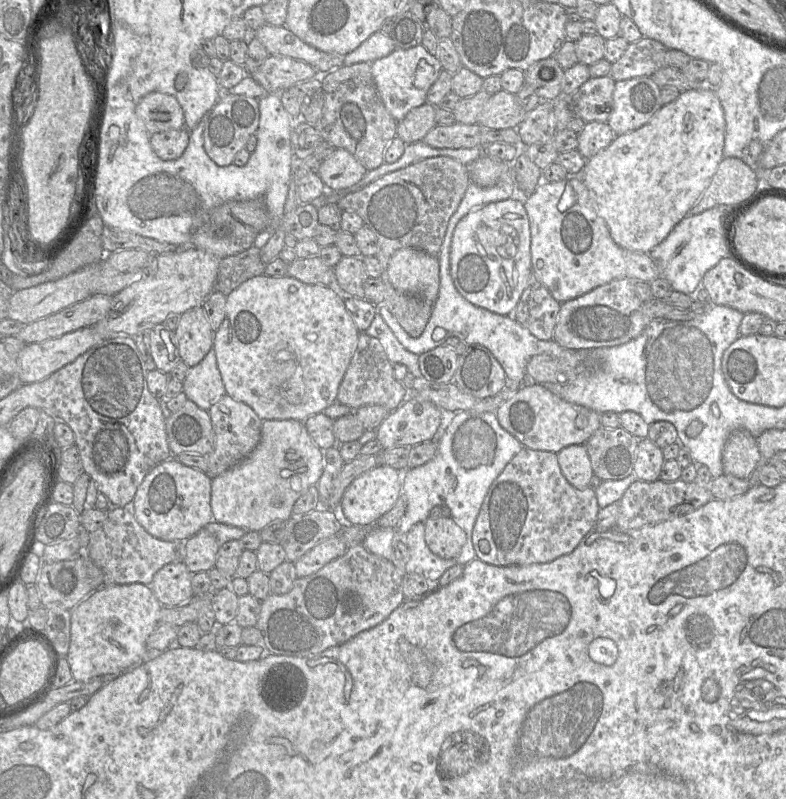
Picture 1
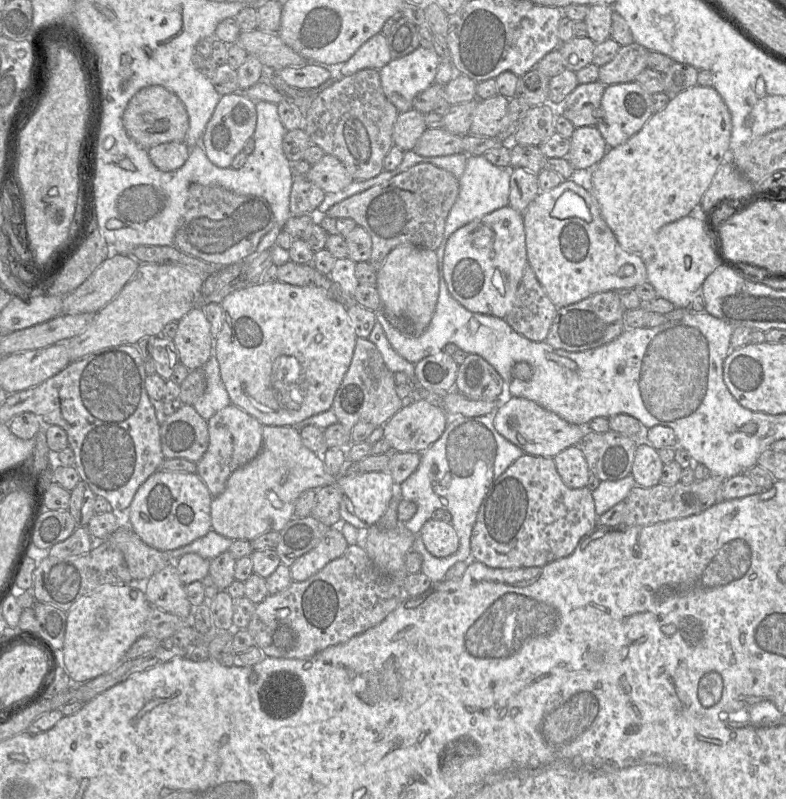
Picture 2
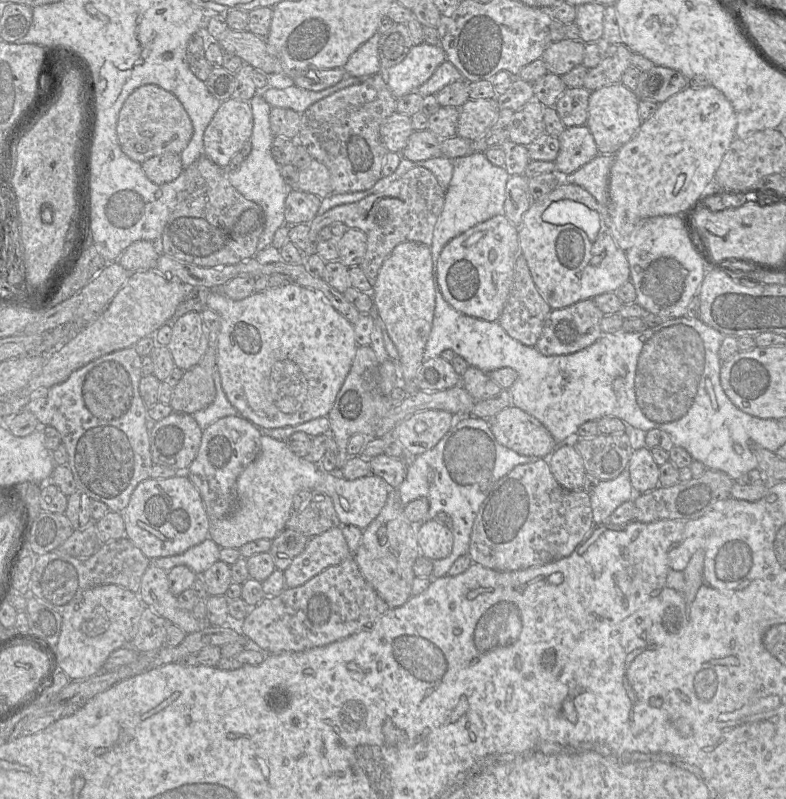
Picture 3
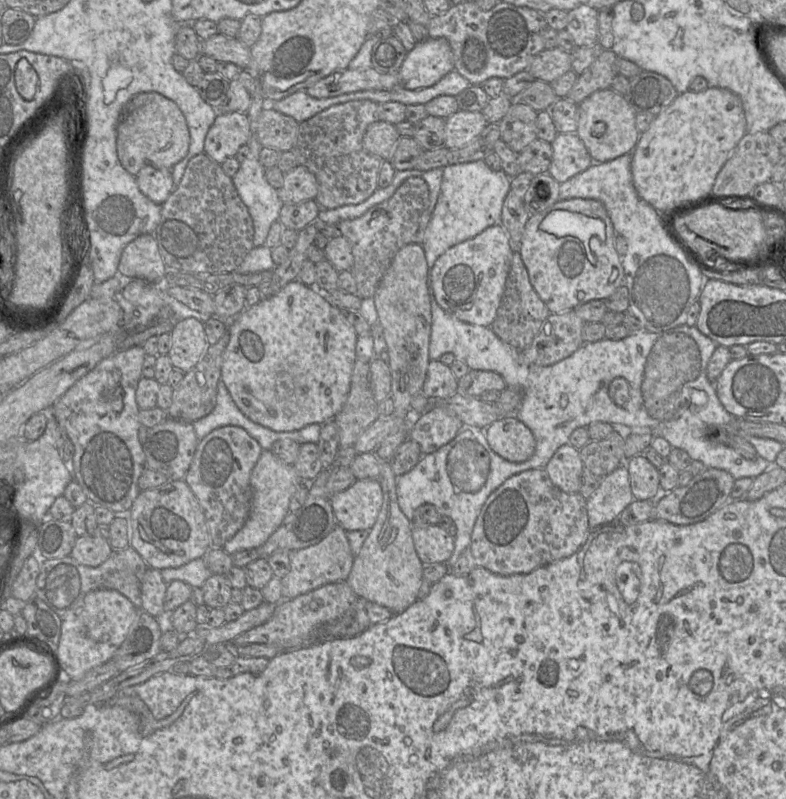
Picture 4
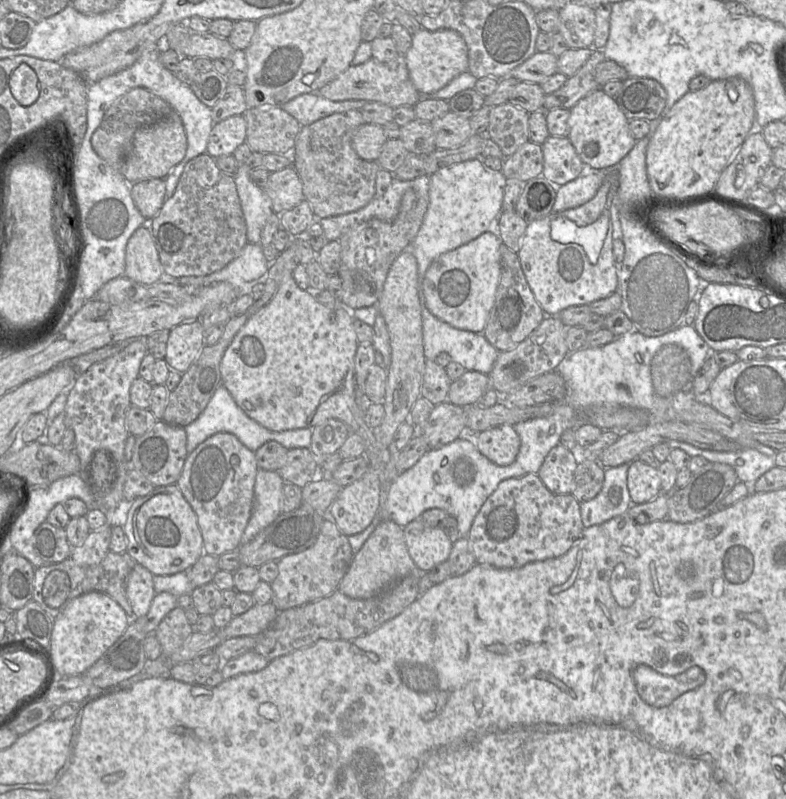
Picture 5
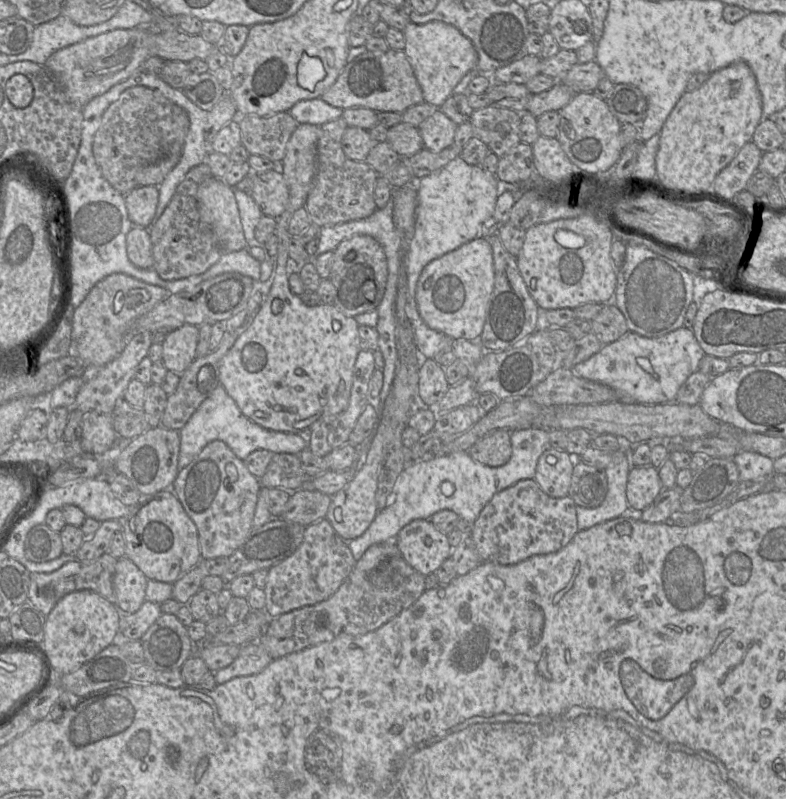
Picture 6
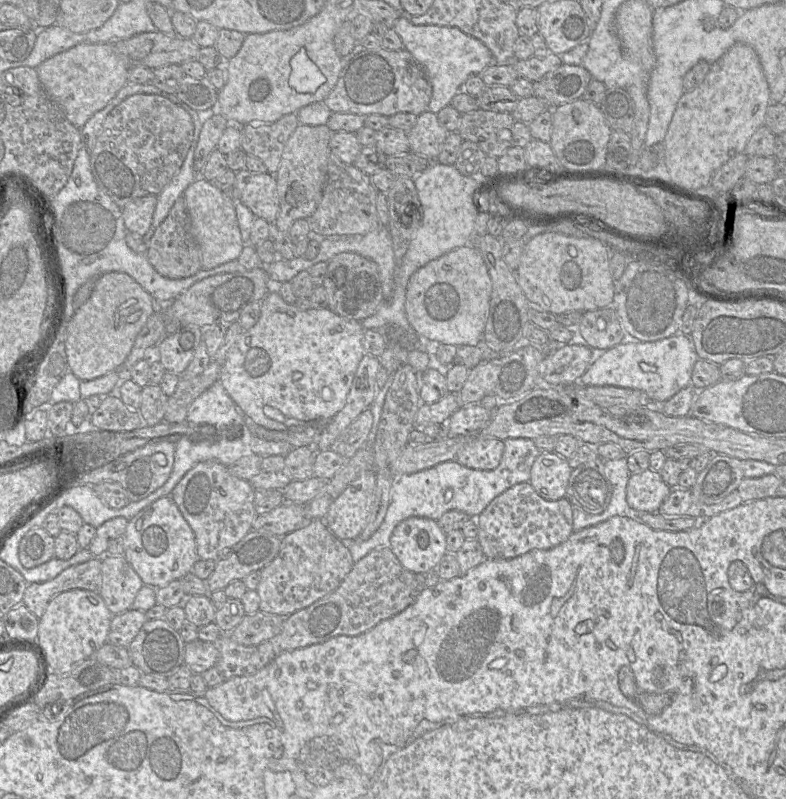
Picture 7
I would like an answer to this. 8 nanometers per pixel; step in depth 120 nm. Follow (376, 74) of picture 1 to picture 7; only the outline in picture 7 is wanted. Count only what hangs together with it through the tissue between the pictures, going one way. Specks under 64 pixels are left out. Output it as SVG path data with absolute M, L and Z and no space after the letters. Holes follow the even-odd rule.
M400 16L393 25L399 35L404 49L408 50L425 71L432 86L432 97L428 110L438 114L450 105L454 96L462 91L470 76L481 75L494 63L487 46L479 39L468 35L457 27L437 25L414 25L406 16Z

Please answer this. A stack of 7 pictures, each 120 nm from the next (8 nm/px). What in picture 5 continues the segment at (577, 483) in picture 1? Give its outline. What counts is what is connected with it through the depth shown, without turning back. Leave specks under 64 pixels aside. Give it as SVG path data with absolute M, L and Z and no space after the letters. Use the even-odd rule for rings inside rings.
M558 444L548 452L537 474L554 494L572 494L578 463L578 450L570 450Z

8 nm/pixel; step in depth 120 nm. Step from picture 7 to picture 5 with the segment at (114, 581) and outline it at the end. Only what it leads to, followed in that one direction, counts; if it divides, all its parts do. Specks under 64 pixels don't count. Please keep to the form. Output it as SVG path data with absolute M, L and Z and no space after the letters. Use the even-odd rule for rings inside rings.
M135 564L126 581L126 595L134 617L145 616L156 595L154 574L141 564Z

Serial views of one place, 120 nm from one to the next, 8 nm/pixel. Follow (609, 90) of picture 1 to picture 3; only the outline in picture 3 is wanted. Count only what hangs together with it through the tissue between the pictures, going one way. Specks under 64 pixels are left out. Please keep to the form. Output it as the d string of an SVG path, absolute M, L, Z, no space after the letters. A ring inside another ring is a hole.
M584 87L567 88L558 98L555 109L566 128L582 126L588 118L591 92Z

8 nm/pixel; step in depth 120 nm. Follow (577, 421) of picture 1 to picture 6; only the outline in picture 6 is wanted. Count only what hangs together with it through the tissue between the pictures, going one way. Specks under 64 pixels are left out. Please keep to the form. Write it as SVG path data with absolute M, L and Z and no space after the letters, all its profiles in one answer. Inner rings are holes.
M496 430L479 439L468 450L471 457L490 467L506 464L512 455L511 432Z

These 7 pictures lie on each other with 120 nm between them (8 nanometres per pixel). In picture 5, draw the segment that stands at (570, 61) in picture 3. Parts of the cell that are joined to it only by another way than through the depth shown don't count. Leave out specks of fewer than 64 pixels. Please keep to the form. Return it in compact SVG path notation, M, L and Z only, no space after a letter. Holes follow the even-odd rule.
M536 52L521 65L514 68L510 76L522 82L541 84L558 71L557 59L551 52Z

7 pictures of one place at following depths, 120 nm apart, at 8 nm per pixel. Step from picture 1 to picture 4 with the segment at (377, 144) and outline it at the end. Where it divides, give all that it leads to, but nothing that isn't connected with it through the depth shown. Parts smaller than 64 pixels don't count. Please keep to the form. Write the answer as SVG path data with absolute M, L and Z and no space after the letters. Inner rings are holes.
M368 99L352 100L332 105L300 123L294 150L300 154L300 165L306 166L317 180L318 193L315 201L321 209L360 204L378 189L379 173L385 160L369 154L363 147L363 137L367 128L379 121L378 106L378 103Z

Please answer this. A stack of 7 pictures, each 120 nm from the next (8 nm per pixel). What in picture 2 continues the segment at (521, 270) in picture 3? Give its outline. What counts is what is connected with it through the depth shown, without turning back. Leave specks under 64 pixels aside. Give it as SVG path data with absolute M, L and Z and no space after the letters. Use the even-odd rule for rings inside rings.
M528 264L516 291L513 308L504 319L517 333L532 341L542 342L557 311Z

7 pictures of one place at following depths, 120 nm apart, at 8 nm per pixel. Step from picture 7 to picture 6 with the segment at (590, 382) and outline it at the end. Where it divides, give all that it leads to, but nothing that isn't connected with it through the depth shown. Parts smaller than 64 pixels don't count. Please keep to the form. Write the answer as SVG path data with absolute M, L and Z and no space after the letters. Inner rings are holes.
M684 326L657 338L643 337L628 331L618 340L603 345L599 352L589 359L571 368L572 373L580 378L604 384L619 394L619 400L625 403L666 404L676 402L677 392L688 377L699 369L705 352L699 345L693 329Z

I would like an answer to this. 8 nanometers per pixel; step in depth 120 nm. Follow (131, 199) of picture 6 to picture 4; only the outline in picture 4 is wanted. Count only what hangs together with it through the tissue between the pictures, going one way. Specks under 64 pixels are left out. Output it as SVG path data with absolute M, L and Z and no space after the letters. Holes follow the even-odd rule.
M146 165L138 172L136 180L140 191L160 206L174 190L171 169Z

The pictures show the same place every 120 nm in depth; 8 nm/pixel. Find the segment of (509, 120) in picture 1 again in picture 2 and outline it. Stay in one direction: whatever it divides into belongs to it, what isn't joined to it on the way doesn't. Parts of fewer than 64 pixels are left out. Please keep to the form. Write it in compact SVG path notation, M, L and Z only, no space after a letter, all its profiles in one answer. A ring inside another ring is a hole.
M500 94L479 100L473 112L469 134L496 137L502 128L502 119L507 115L509 101Z

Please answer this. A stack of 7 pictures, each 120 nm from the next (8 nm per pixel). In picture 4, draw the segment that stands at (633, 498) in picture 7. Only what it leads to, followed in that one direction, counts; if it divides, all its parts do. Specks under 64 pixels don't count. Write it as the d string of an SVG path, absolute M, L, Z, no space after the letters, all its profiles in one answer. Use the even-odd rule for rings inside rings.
M642 454L626 461L635 500L656 500L662 493L658 469Z

